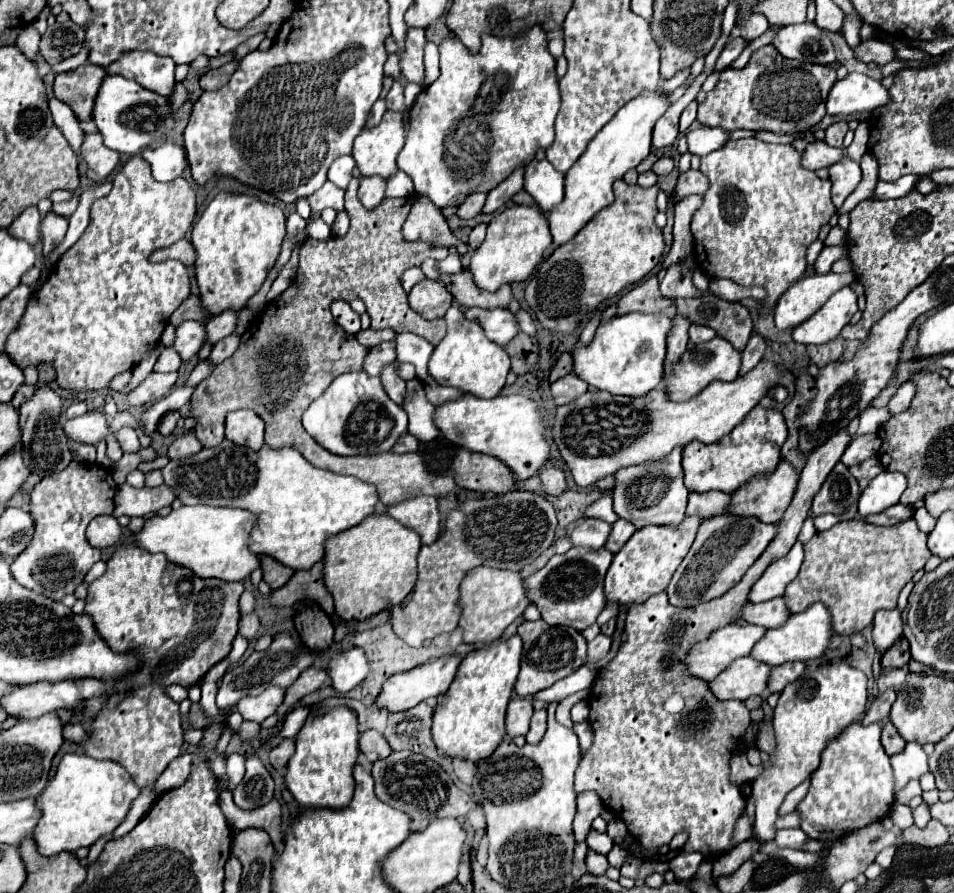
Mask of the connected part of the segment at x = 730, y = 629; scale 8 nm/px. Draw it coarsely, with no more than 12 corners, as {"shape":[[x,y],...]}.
{"shape":[[728,624],[696,642],[684,672],[712,682],[766,628]]}

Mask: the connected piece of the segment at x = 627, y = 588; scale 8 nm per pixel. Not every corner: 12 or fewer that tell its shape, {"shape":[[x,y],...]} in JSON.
{"shape":[[704,518],[638,528],[614,554],[606,604],[664,592]]}

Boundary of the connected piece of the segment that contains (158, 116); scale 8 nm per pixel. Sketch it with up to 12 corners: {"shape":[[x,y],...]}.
{"shape":[[106,74],[92,122],[134,156],[174,128],[170,102]]}

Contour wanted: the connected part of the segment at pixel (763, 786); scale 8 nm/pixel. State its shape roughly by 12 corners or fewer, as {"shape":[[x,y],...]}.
{"shape":[[806,668],[774,710],[776,750],[752,782],[758,836],[826,744],[864,714],[866,674]]}

